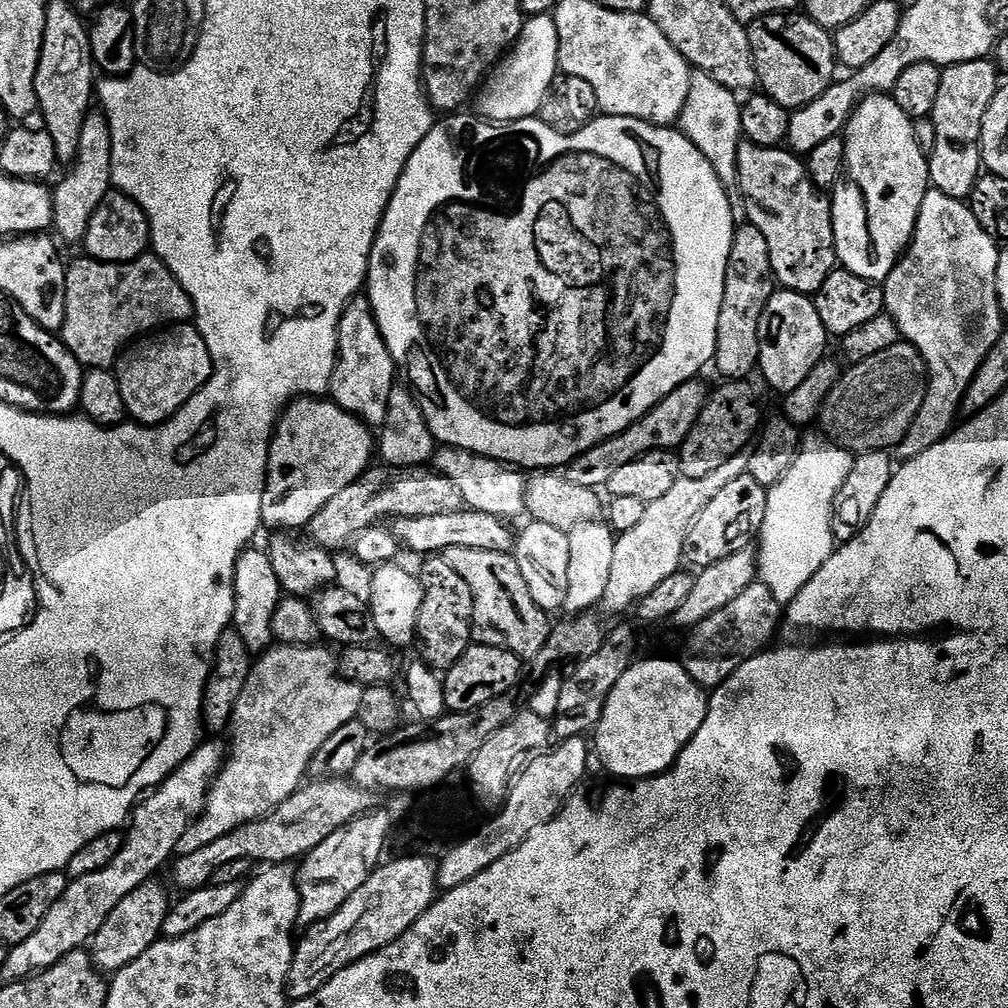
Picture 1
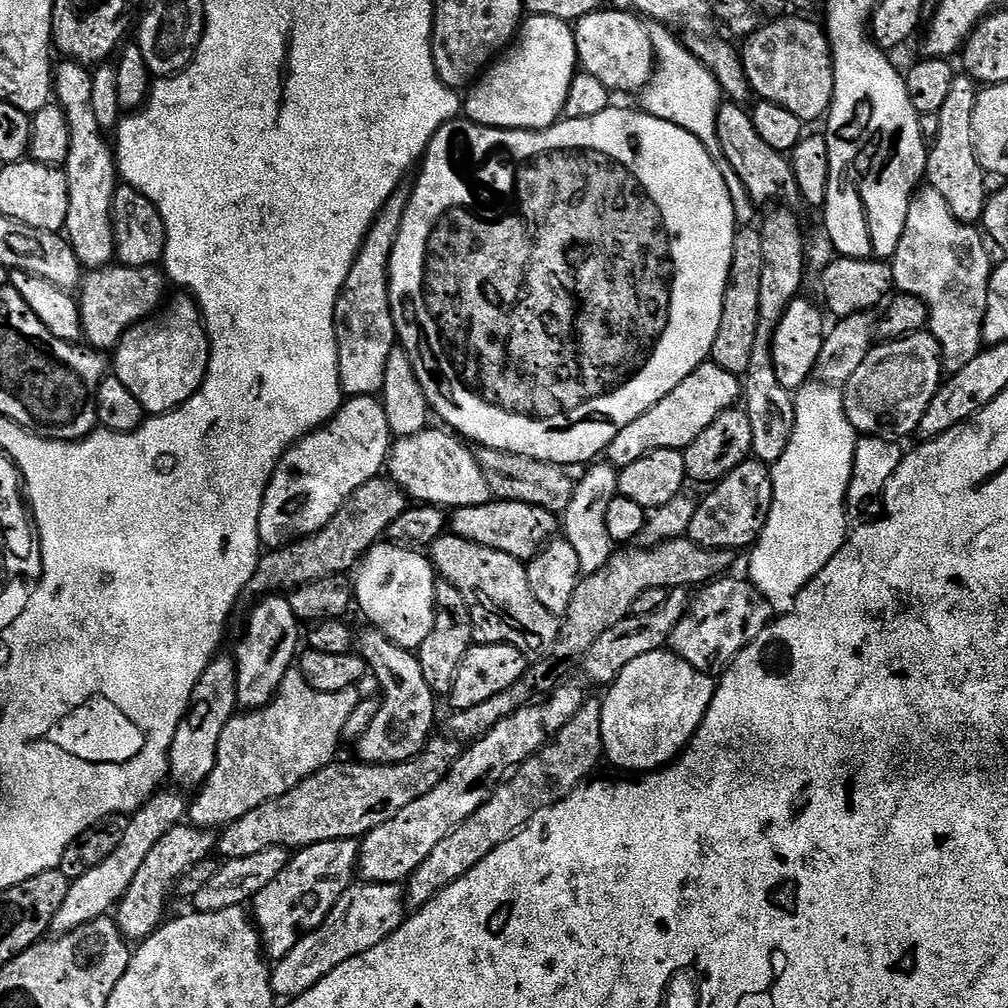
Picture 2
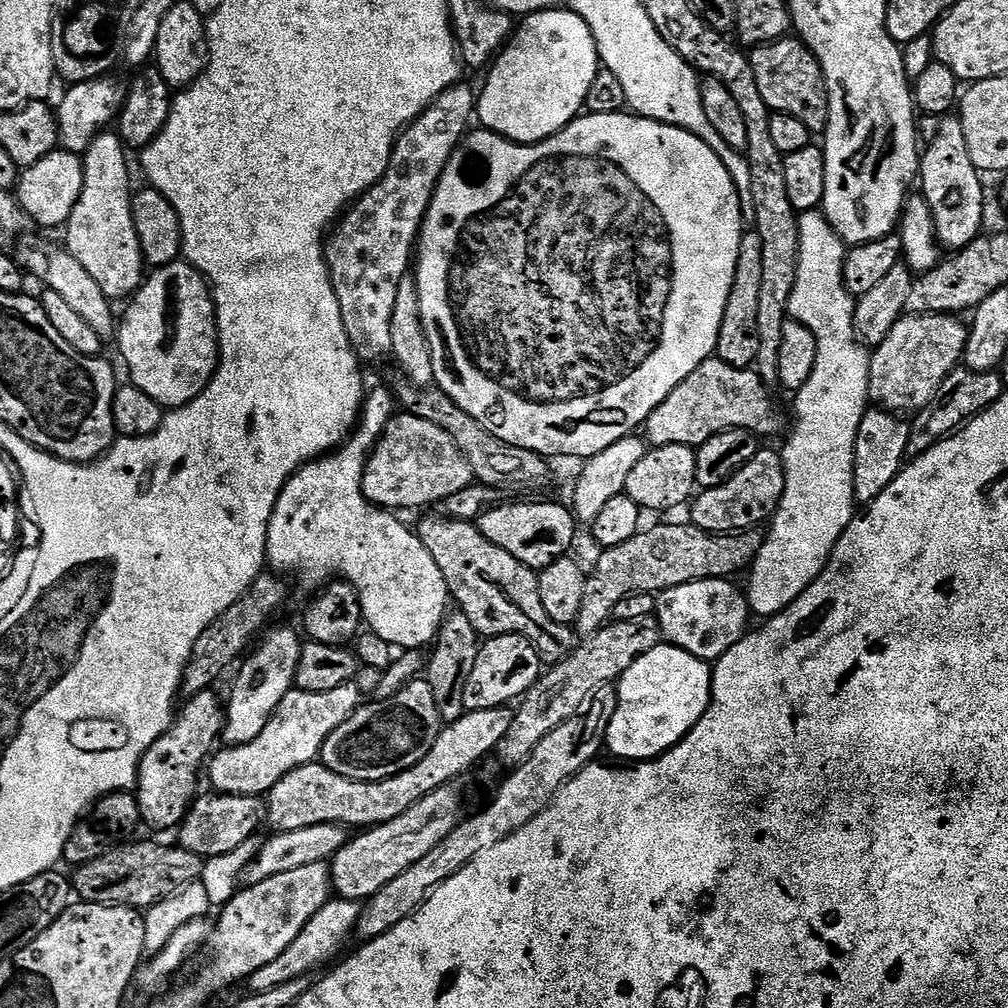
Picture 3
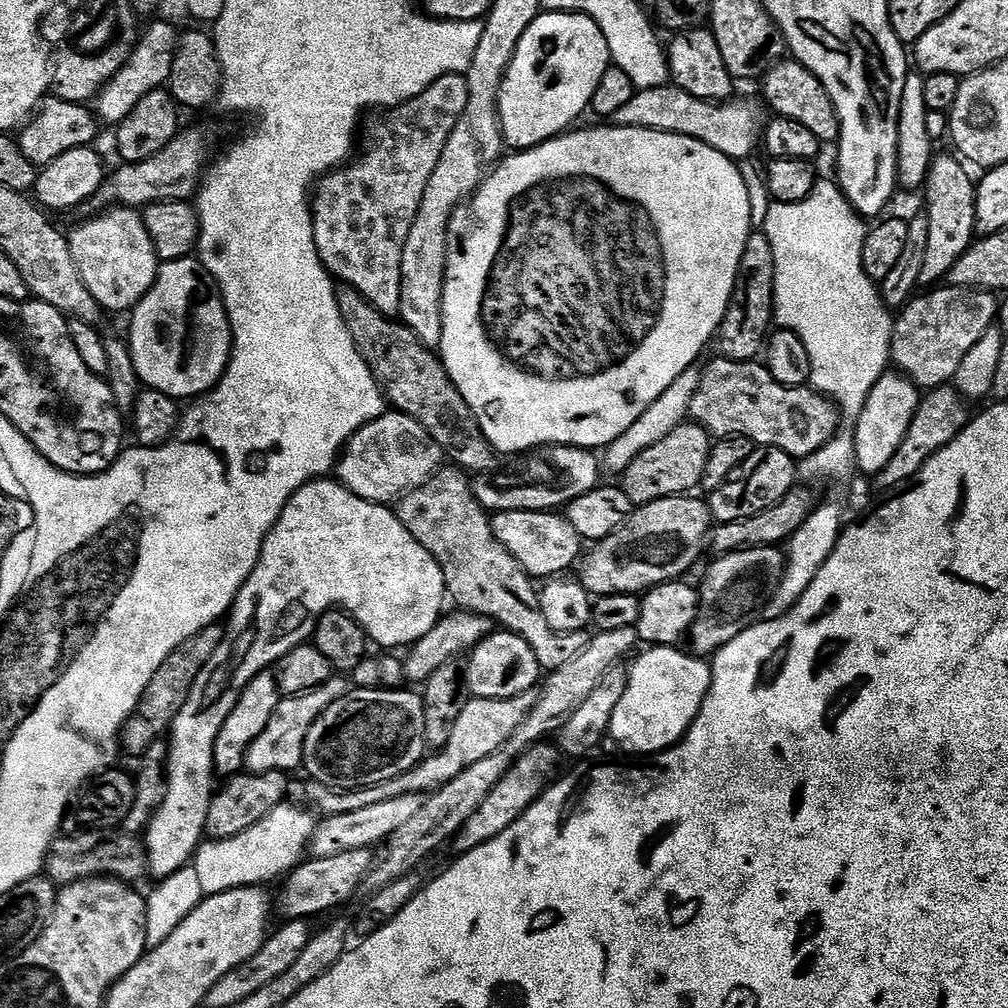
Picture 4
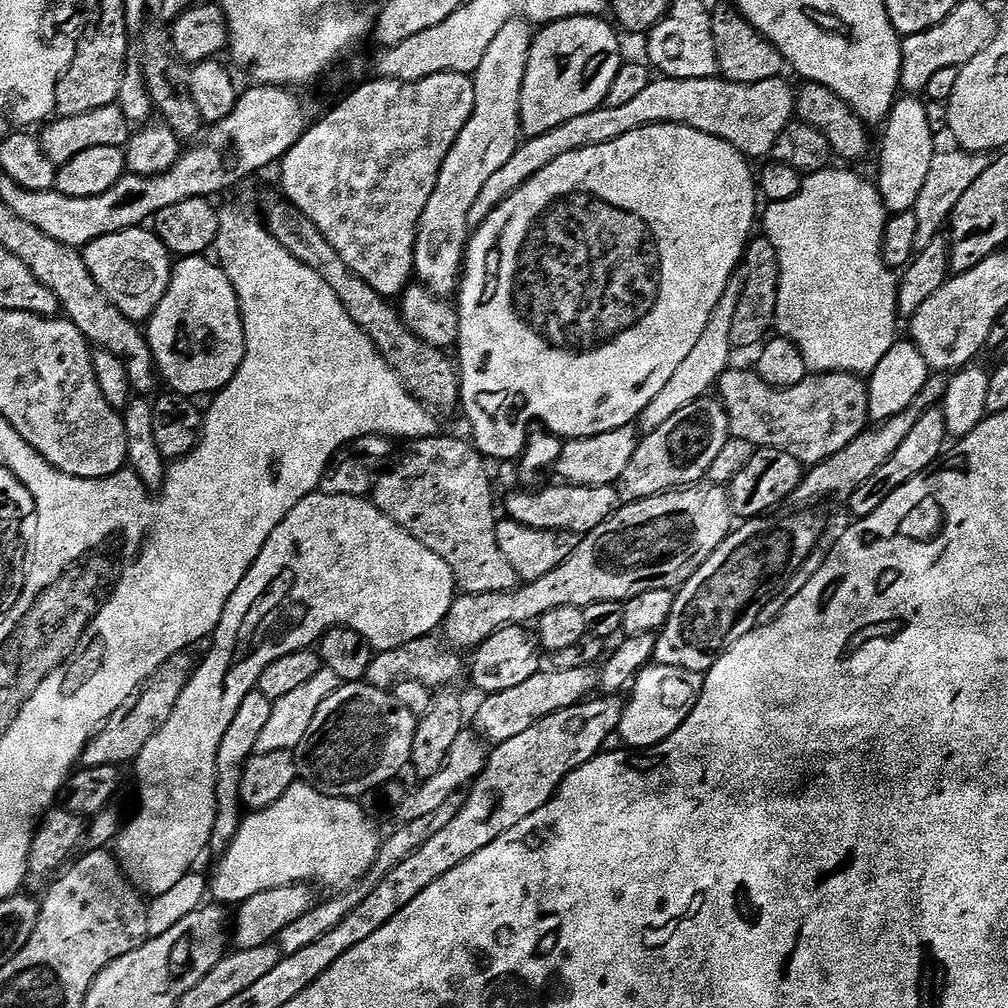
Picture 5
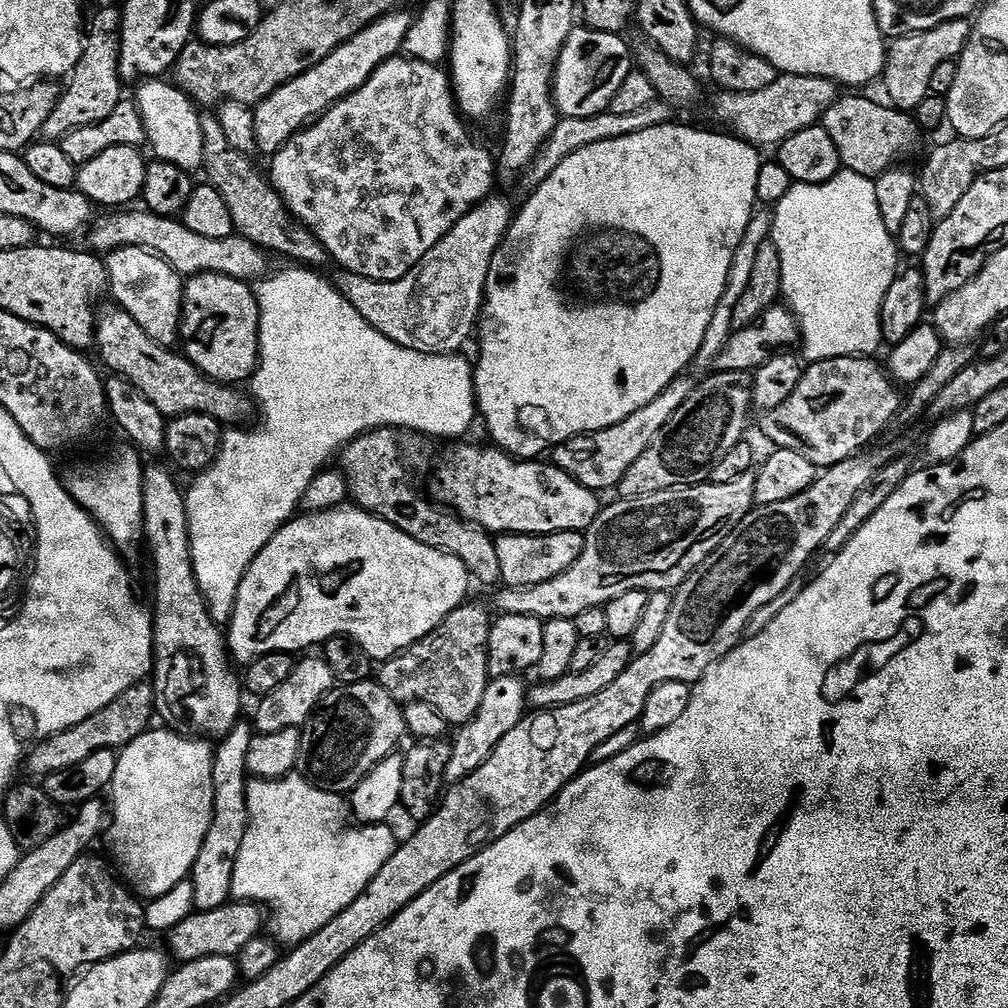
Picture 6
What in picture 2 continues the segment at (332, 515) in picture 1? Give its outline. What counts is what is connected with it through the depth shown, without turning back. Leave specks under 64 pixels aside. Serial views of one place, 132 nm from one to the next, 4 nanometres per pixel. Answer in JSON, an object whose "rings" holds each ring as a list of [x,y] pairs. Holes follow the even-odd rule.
{"rings":[[[377,478],[358,486],[354,494],[312,536],[303,536],[301,540],[294,540],[280,548],[265,551],[260,557],[258,566],[246,582],[240,600],[255,605],[257,600],[273,594],[291,594],[296,589],[306,586],[315,580],[325,580],[331,576],[342,576],[352,571],[364,559],[372,547],[381,543],[382,537],[395,520],[410,507],[409,497],[390,478]]]}

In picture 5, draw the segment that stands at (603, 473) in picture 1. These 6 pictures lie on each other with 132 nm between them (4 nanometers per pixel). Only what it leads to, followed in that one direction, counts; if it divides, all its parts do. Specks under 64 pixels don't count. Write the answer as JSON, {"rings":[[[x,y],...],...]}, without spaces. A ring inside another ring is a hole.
{"rings":[[[737,366],[729,367],[720,376],[718,399],[728,415],[729,433],[737,440],[755,444],[757,448],[773,448],[790,454],[801,466],[821,464],[830,454],[838,454],[850,446],[858,434],[869,427],[868,385],[859,375],[850,372],[822,372],[809,374],[793,388],[772,388],[754,370],[743,372]]]}

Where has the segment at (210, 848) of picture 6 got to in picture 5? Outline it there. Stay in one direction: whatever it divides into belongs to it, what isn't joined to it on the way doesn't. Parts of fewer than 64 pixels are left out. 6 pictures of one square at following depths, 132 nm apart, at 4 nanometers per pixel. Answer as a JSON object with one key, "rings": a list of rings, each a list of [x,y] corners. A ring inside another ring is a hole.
{"rings":[[[259,690],[246,694],[242,698],[242,706],[238,706],[238,714],[234,714],[234,722],[226,729],[226,735],[222,738],[222,746],[218,746],[218,758],[216,759],[216,817],[214,818],[214,830],[212,831],[211,851],[222,854],[228,849],[228,845],[234,842],[234,838],[240,829],[242,819],[242,805],[240,802],[240,779],[244,773],[244,763],[254,755],[258,746],[258,738],[266,727],[266,721],[270,718],[272,701],[262,695]]]}

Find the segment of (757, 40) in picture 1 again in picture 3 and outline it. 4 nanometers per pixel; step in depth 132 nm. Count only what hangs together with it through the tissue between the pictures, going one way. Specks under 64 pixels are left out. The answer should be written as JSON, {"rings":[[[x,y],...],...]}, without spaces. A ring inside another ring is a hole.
{"rings":[[[799,38],[775,40],[751,49],[750,59],[754,70],[754,82],[758,82],[758,91],[772,112],[790,114],[790,118],[799,118],[814,134],[823,133],[828,126],[828,87],[822,74],[822,66],[814,53]]]}

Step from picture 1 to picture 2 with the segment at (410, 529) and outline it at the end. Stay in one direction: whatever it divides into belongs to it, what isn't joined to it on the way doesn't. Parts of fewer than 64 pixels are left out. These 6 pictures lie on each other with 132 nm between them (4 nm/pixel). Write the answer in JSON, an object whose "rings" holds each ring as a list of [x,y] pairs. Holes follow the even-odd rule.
{"rings":[[[491,499],[482,506],[466,506],[455,509],[450,516],[451,535],[466,538],[478,546],[510,554],[518,561],[527,562],[540,553],[541,548],[553,539],[558,532],[557,513],[542,510],[526,502]]]}

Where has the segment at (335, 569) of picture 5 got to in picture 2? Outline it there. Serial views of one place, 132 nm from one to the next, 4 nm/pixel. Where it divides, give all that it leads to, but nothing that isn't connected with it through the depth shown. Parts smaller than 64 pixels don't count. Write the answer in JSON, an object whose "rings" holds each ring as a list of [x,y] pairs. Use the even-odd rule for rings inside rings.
{"rings":[[[353,396],[345,399],[328,423],[293,444],[276,464],[276,473],[270,478],[258,518],[261,545],[268,550],[280,548],[322,530],[322,526],[326,526],[326,522],[330,522],[338,510],[342,510],[358,486],[377,479],[385,471],[388,449],[393,443],[394,437],[386,422],[386,410],[377,397]],[[381,542],[372,547],[365,554],[358,565],[360,581],[354,584],[354,600],[364,611],[364,616],[369,625],[382,630],[398,646],[409,650],[419,650],[422,642],[430,638],[430,630],[434,630],[434,614],[436,613],[436,586],[438,573],[432,567],[432,561],[423,551],[415,548],[406,548],[391,542]]]}

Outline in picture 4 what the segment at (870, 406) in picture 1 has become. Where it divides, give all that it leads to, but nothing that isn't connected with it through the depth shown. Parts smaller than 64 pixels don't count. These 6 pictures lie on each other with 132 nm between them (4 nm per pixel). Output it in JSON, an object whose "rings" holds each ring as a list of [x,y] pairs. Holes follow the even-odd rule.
{"rings":[[[936,286],[925,292],[925,296],[909,300],[895,317],[891,363],[917,388],[931,390],[947,385],[955,377],[974,342],[997,323],[998,300],[993,293],[978,288]]]}

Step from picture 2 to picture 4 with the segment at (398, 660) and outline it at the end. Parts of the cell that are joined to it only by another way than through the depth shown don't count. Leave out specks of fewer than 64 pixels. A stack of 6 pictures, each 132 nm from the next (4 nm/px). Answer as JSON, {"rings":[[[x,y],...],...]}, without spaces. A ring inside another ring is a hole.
{"rings":[[[353,687],[345,696],[338,698],[338,702],[331,704],[318,718],[318,722],[310,726],[310,734],[306,734],[302,768],[308,771],[307,779],[316,780],[322,786],[334,788],[338,792],[353,792],[386,782],[423,760],[426,755],[424,698],[419,691],[408,691]]]}

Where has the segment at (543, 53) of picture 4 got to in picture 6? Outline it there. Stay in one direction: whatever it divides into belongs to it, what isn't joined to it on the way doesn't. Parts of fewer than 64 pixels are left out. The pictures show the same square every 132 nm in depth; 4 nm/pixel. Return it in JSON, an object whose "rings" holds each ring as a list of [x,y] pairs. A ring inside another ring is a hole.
{"rings":[[[583,26],[573,28],[570,38],[566,38],[552,83],[552,98],[561,117],[590,118],[605,111],[614,94],[618,94],[626,74],[634,71],[634,56],[631,51],[612,52],[612,44],[614,38],[610,34]]]}

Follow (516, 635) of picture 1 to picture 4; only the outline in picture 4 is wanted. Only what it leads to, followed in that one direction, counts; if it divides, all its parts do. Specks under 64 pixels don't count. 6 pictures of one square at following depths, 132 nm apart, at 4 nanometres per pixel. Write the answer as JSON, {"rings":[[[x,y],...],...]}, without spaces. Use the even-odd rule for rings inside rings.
{"rings":[[[455,466],[441,467],[440,471],[428,483],[416,488],[413,492],[406,492],[395,505],[396,517],[410,530],[410,534],[427,550],[438,562],[444,575],[444,587],[457,609],[480,614],[490,618],[501,629],[514,632],[521,636],[534,650],[541,669],[545,673],[562,670],[566,662],[574,662],[582,650],[586,650],[590,636],[587,631],[555,632],[548,622],[542,618],[539,607],[527,604],[524,599],[528,596],[530,577],[523,566],[513,558],[507,550],[498,543],[492,533],[492,521],[489,513],[476,500],[472,492],[472,480],[461,469]]]}

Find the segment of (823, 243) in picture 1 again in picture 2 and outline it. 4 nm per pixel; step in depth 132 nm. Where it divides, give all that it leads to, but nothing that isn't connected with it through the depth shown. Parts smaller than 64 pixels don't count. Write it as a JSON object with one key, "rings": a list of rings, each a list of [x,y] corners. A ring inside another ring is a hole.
{"rings":[[[731,102],[721,103],[718,122],[716,123],[718,146],[722,146],[724,160],[730,162],[734,174],[742,178],[742,186],[750,194],[750,198],[758,206],[772,204],[775,200],[800,200],[798,182],[794,180],[791,159],[785,153],[774,150],[754,130],[751,111],[747,107]]]}

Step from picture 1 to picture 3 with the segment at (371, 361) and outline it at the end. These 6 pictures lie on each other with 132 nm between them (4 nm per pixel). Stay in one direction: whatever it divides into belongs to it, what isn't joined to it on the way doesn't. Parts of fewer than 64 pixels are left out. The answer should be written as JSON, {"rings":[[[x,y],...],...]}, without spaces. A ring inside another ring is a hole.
{"rings":[[[453,84],[451,88],[438,94],[438,98],[430,102],[426,111],[397,136],[386,174],[374,187],[352,201],[327,237],[328,277],[332,280],[332,289],[338,298],[346,338],[350,338],[350,346],[356,352],[356,359],[361,362],[380,360],[392,351],[390,318],[394,314],[394,298],[398,298],[398,286],[402,278],[409,275],[410,265],[414,260],[414,245],[420,235],[420,226],[432,201],[436,183],[440,181],[450,154],[469,131],[468,119],[471,116],[473,119],[478,108],[477,93],[471,92],[466,84]]]}

